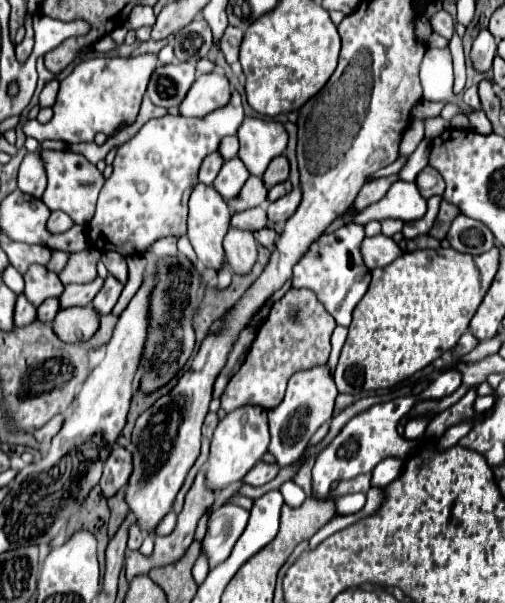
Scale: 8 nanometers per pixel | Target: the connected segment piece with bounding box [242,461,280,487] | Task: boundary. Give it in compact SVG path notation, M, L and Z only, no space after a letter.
M260 461L252 471L248 471L248 475L242 479L244 483L250 483L250 485L264 485L268 481L272 481L280 471L280 465L278 463L266 463L266 461Z

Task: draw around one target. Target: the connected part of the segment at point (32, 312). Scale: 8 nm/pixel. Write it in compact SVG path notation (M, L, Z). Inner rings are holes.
M20 295L16 301L16 311L14 311L14 325L16 327L24 327L28 323L36 321L36 307L24 297Z

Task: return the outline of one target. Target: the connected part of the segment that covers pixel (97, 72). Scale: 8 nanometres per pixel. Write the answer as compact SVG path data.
M138 55L138 57L128 57L128 59L122 59L122 57L98 57L98 59L82 61L82 63L78 63L74 67L74 71L64 81L60 81L60 91L58 91L56 101L52 107L52 119L45 124L39 123L36 119L31 119L25 124L23 132L28 137L38 139L40 143L46 141L46 139L52 139L52 141L62 141L66 145L94 141L96 133L110 135L118 125L134 123L134 119L138 115L138 109L140 109L142 95L146 91L148 79L150 79L154 69L156 69L156 55Z

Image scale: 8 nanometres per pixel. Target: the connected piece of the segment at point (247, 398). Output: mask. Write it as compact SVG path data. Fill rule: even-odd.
M290 289L280 301L272 305L270 315L258 329L246 361L228 381L228 387L222 393L222 409L230 413L244 405L258 405L262 409L278 407L278 403L284 399L286 383L294 373L318 367L328 361L330 335L334 327L336 321L324 311L312 291Z

